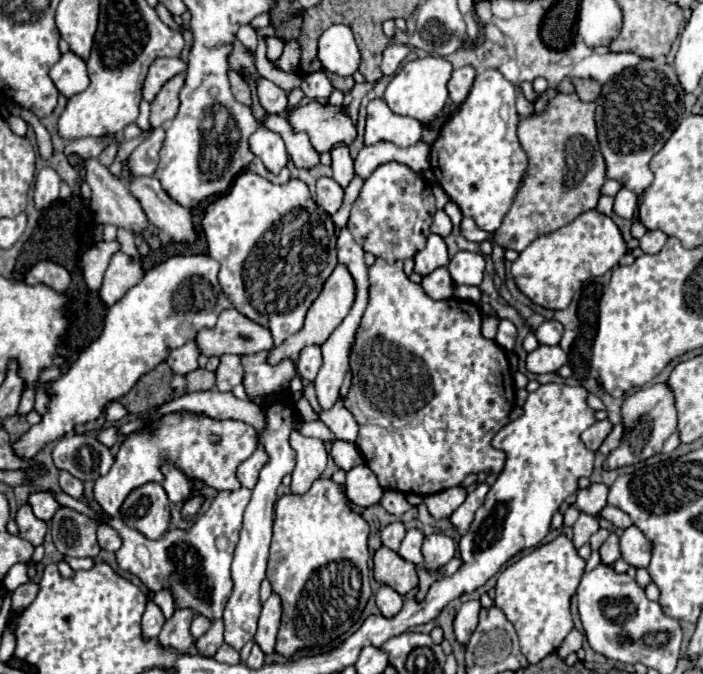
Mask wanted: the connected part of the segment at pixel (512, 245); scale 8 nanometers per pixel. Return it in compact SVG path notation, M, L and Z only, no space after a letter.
M558 94L548 110L540 116L530 116L518 124L518 138L528 154L528 178L502 226L496 230L494 244L504 250L522 252L536 238L550 234L586 210L596 208L606 182L606 164L596 140L594 102L582 102L576 94Z

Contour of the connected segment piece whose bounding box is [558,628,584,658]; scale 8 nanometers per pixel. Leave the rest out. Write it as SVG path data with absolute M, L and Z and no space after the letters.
M574 628L574 630L564 638L562 646L558 648L558 656L560 656L560 658L566 658L570 652L580 650L580 648L582 648L582 640L584 640L584 636L582 636L580 632L576 632L576 628Z

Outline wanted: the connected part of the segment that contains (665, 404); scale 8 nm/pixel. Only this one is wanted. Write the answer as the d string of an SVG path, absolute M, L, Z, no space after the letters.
M652 384L638 390L630 398L626 398L622 404L622 420L624 420L622 442L614 452L608 454L604 462L604 470L632 466L658 454L666 438L676 432L676 408L674 408L674 400L672 400L672 392L668 384Z

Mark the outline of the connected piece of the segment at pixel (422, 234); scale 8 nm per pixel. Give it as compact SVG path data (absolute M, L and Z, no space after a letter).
M386 162L366 178L360 196L352 204L348 230L364 252L394 264L398 260L414 258L424 248L434 212L436 204L432 186L406 164Z

